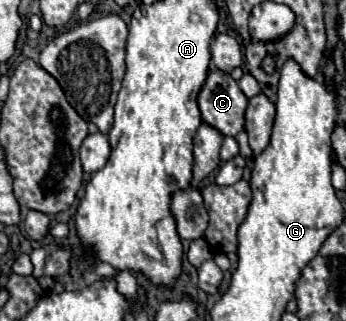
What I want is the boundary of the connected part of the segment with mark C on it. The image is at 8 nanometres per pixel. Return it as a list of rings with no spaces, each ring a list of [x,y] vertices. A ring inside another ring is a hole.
[[[212,66],[198,94],[202,120],[216,128],[222,136],[236,136],[244,130],[246,104],[248,98],[238,88],[236,80]]]

